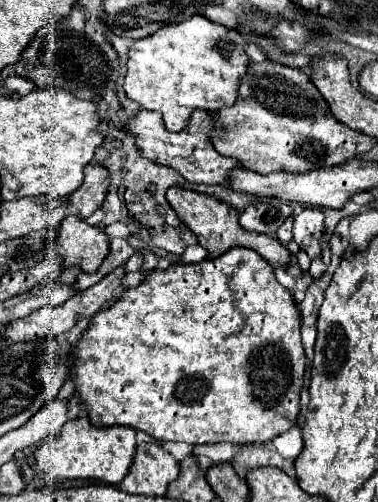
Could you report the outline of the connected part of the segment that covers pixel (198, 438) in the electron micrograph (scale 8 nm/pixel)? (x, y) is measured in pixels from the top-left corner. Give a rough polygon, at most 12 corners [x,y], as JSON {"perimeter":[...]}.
{"perimeter":[[250,248],[152,270],[70,378],[94,426],[254,444],[300,314]]}

